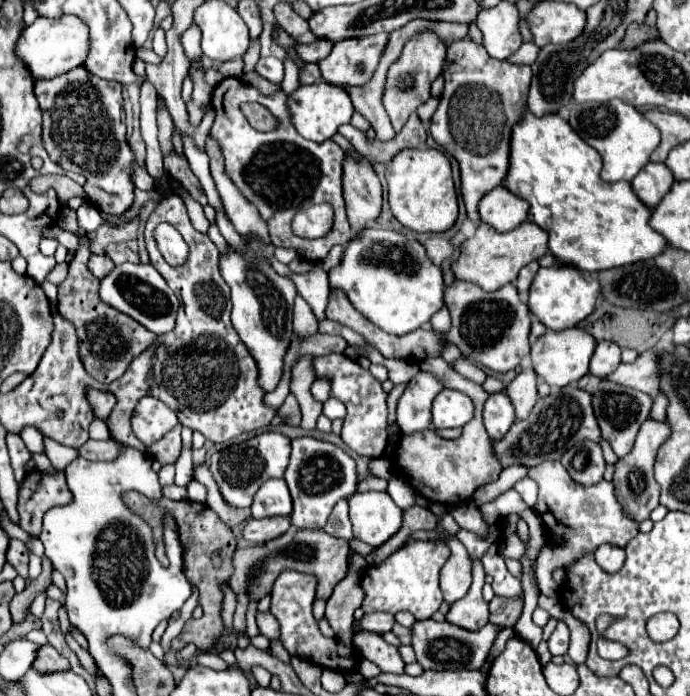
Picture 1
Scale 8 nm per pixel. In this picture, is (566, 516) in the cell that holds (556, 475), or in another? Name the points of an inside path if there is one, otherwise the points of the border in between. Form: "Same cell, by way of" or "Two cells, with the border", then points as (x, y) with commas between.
Same cell, by way of (561, 497)

